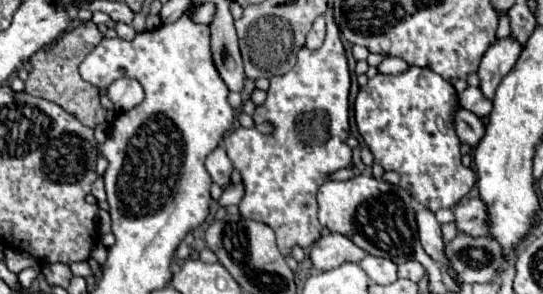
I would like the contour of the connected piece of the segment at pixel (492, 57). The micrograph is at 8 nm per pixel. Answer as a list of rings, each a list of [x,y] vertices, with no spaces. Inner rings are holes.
[[[514,38],[496,40],[494,46],[490,46],[490,50],[486,50],[486,54],[480,62],[480,68],[478,68],[480,90],[482,90],[484,98],[488,98],[488,100],[494,98],[498,84],[514,68],[520,52],[522,52],[522,48]]]

